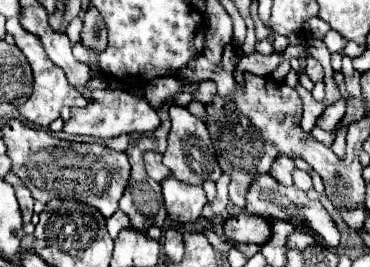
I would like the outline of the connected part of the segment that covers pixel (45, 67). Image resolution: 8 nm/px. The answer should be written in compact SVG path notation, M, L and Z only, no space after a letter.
M34 61L34 91L30 99L18 107L22 119L36 127L48 127L60 117L60 109L66 107L86 107L88 99L82 97L66 79L64 71L50 61Z

